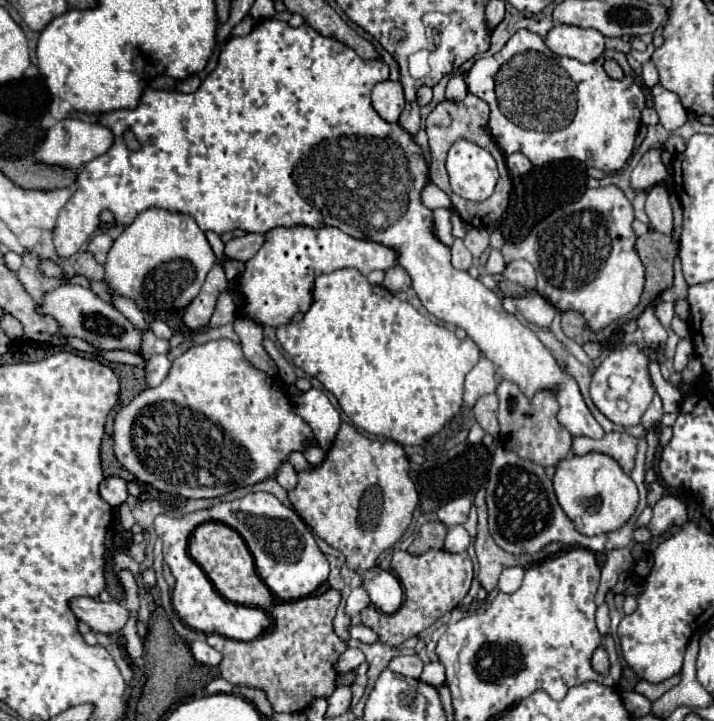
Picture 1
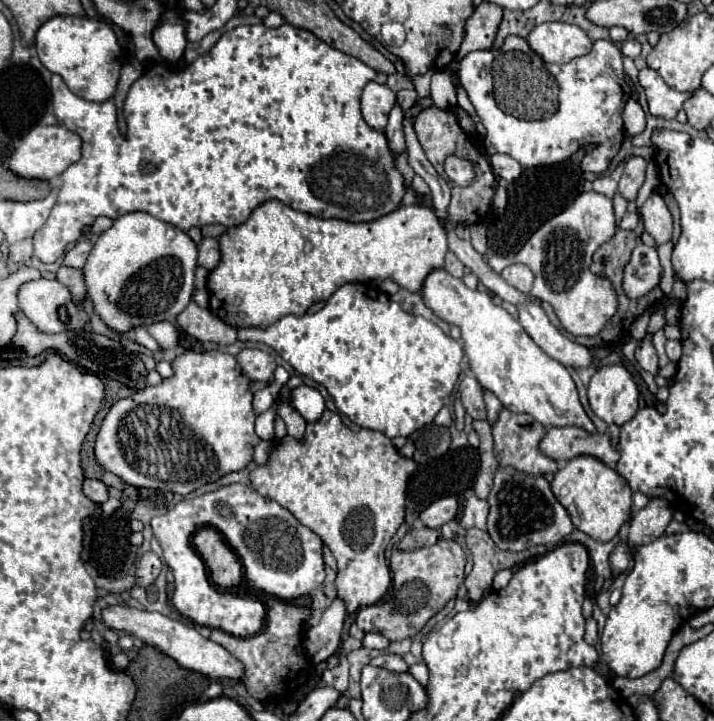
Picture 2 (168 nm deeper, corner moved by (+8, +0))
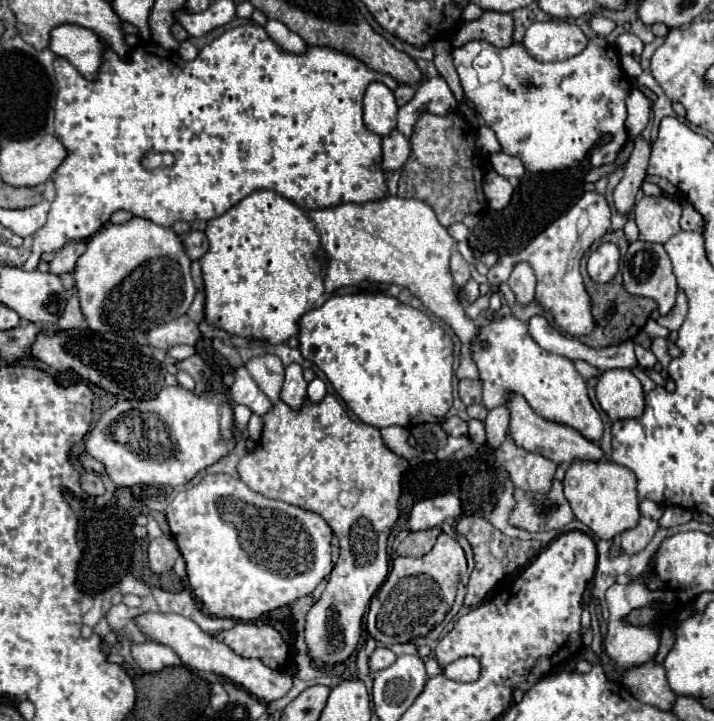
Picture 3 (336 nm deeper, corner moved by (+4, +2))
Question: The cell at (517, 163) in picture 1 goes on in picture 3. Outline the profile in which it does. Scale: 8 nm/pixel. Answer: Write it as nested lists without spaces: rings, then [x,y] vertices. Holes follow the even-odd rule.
[[[506,153],[490,155],[490,165],[498,175],[502,175],[506,179],[510,179],[510,177],[518,177],[520,179],[524,175],[522,161],[518,157],[512,157],[512,155],[506,155]]]

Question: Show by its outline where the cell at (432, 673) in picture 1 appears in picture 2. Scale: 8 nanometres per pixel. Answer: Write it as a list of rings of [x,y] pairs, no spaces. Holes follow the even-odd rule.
[[[416,663],[416,665],[412,665],[410,669],[408,669],[408,673],[420,683],[420,685],[428,685],[428,667],[424,665],[424,663]]]

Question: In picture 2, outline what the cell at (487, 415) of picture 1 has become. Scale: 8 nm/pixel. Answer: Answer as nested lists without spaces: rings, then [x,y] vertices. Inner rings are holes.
[[[466,375],[462,379],[460,397],[462,397],[462,405],[464,405],[466,413],[472,419],[486,421],[486,405],[484,405],[484,399],[482,399],[482,387],[472,375]]]

